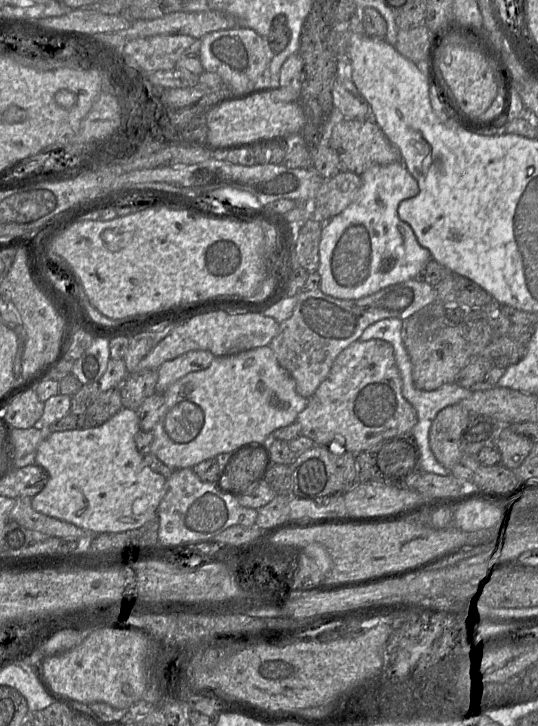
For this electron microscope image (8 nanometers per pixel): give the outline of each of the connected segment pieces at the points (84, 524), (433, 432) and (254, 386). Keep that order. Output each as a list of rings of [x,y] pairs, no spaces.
[[[123,407],[97,427],[46,433],[38,446],[35,464],[45,470],[47,481],[43,489],[32,497],[33,509],[95,534],[137,529],[152,520],[166,493],[167,479],[152,471],[137,451],[135,436],[139,431],[137,412]]]
[[[460,404],[447,406],[439,411],[429,430],[430,449],[449,473],[464,455],[460,447],[460,437],[467,413]]]
[[[261,346],[227,356],[214,357],[204,370],[191,372],[171,384],[162,393],[162,415],[153,427],[150,453],[173,470],[192,468],[221,453],[230,455],[244,444],[267,441],[272,433],[296,421],[309,398],[296,391],[294,379],[283,368],[269,346]]]

